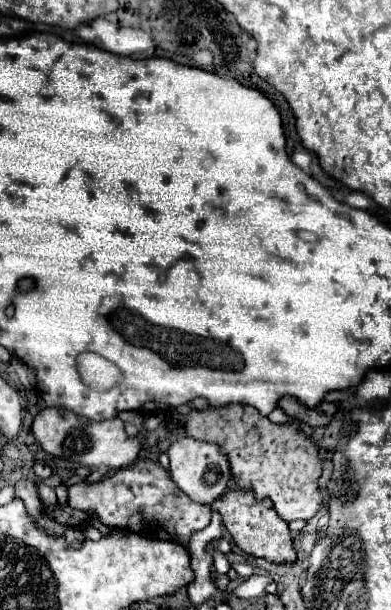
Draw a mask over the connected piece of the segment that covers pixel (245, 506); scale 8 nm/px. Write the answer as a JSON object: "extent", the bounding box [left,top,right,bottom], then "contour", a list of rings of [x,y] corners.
{"extent":[211,491,297,563],"contour":[[[229,491],[217,503],[211,505],[223,517],[225,529],[231,533],[233,541],[251,557],[261,557],[271,563],[295,563],[297,553],[293,549],[293,537],[289,533],[289,525],[277,515],[273,509],[273,501],[255,499],[253,493]]]}

